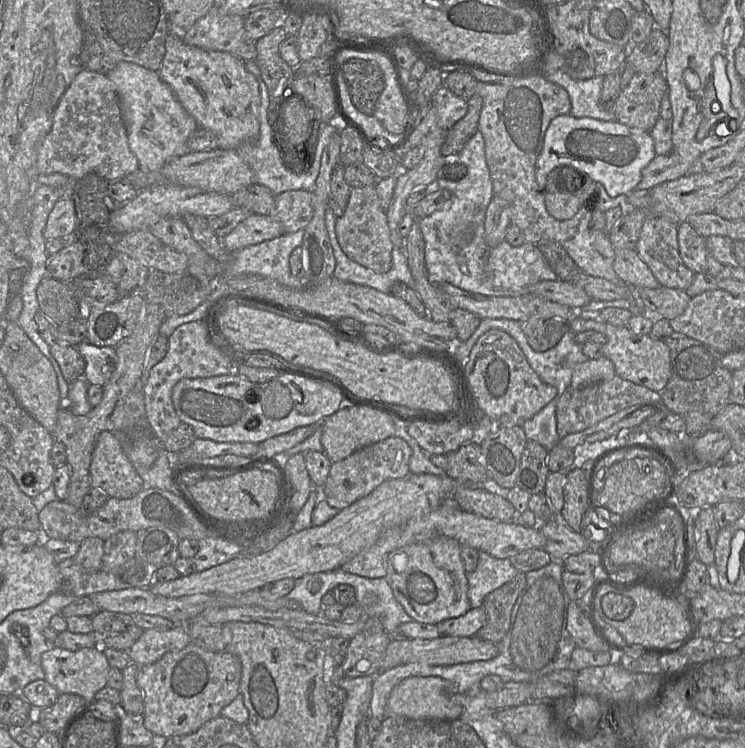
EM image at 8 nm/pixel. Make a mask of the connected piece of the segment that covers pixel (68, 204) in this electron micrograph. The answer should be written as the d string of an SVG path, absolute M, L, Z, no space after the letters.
M69 196L59 199L51 210L45 225L43 236L45 240L55 238L70 238L76 229L76 212Z

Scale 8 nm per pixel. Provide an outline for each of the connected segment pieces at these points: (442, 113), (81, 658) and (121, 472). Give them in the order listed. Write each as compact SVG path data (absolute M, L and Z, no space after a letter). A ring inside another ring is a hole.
M444 84L432 99L437 114L437 126L448 131L467 113L467 101L453 94Z
M54 646L42 654L41 665L45 673L44 679L60 694L80 695L87 701L86 704L93 703L96 693L107 686L111 668L101 646L77 651Z
M109 431L101 432L97 438L90 473L91 486L106 492L109 497L128 499L143 489L143 480L125 454L119 438Z

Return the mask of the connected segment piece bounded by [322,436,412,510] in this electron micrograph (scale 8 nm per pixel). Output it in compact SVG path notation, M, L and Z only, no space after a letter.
M397 436L357 450L347 458L332 463L326 483L322 487L322 498L325 498L330 506L343 510L369 495L384 481L407 476L410 473L411 455L412 450L408 443Z

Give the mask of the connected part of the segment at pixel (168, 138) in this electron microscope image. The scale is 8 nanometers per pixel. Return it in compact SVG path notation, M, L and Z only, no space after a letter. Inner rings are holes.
M120 62L106 76L115 86L128 146L137 158L140 169L156 171L169 160L189 153L187 140L198 128L198 124L157 72L134 63Z

